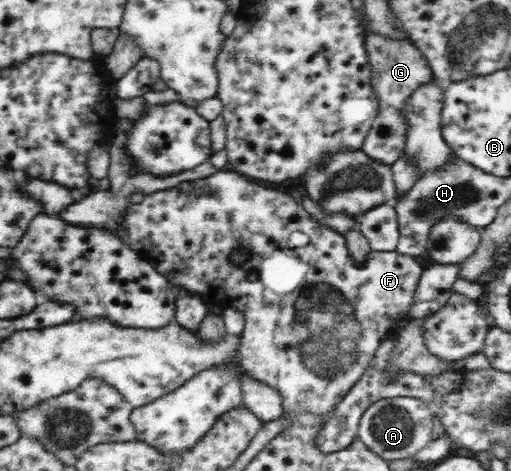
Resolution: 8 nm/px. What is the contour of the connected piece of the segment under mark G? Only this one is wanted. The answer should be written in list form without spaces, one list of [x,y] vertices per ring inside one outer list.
[[[369,30],[365,32],[366,52],[373,73],[373,83],[378,94],[379,113],[361,148],[369,159],[392,166],[404,155],[404,132],[407,131],[407,122],[401,118],[401,109],[419,85],[433,81],[433,70],[424,55],[409,38],[395,40],[395,38],[381,36],[377,32],[369,32]]]

